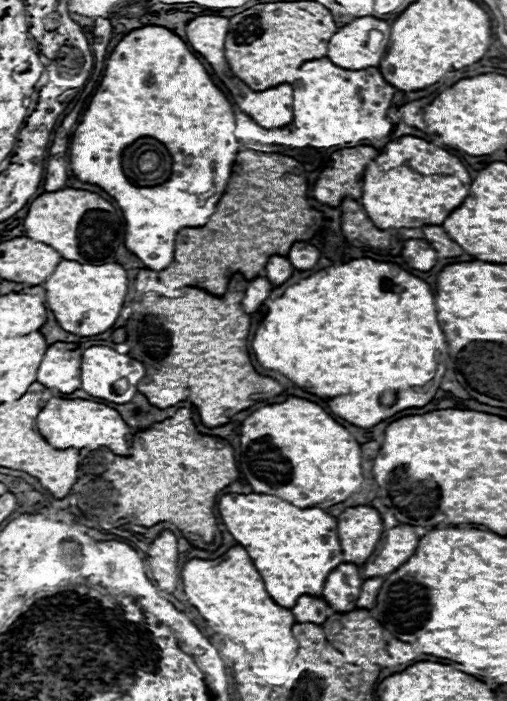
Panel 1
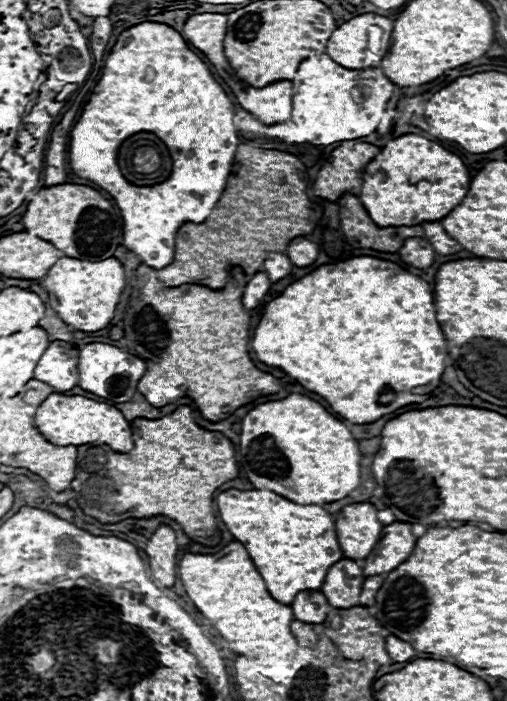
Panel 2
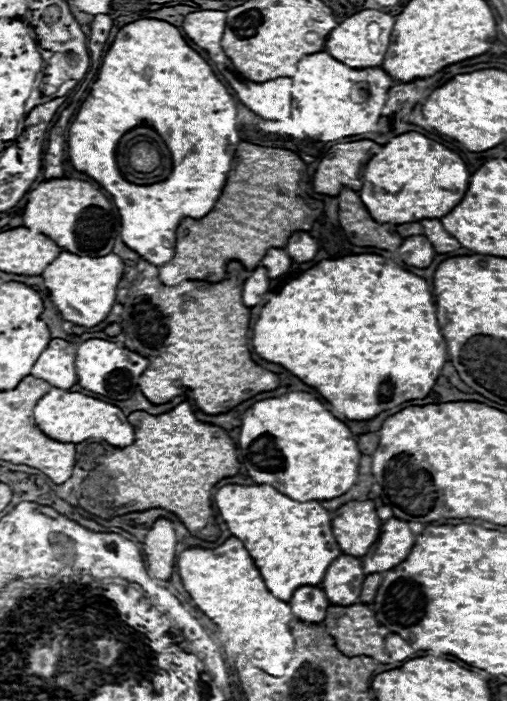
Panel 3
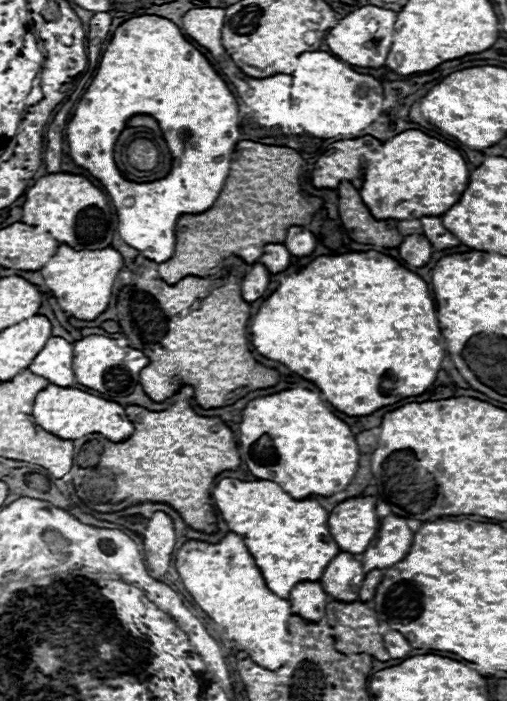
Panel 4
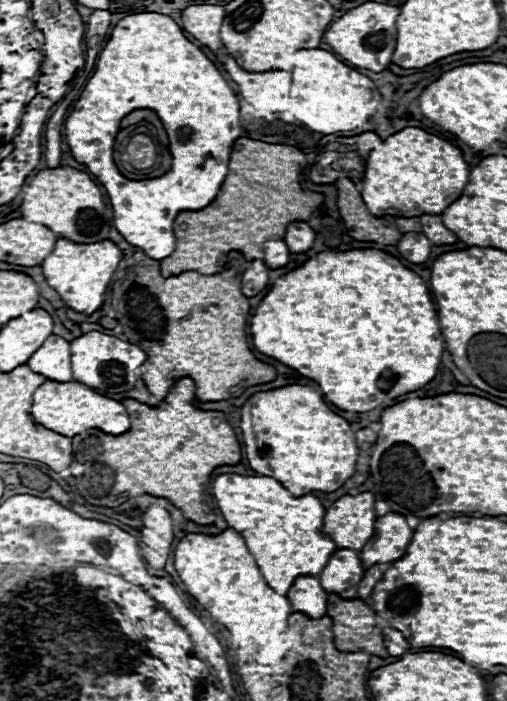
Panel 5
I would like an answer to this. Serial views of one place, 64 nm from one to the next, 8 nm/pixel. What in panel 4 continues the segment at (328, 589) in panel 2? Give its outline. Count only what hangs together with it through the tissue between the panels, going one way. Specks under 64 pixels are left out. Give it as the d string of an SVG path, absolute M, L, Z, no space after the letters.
M340 552L340 556L336 556L336 560L332 560L332 564L328 564L320 584L322 584L324 592L328 596L332 596L334 600L356 602L364 576L366 576L366 572L364 572L360 560L356 560L354 554Z

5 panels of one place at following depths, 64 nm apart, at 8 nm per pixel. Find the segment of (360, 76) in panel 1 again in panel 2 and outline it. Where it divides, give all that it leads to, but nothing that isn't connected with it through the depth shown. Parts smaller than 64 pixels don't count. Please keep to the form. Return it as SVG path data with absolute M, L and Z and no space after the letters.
M320 54L304 60L296 72L292 88L292 122L304 126L308 142L314 146L364 138L378 128L394 90L396 84L392 84L380 68L348 70L330 56Z

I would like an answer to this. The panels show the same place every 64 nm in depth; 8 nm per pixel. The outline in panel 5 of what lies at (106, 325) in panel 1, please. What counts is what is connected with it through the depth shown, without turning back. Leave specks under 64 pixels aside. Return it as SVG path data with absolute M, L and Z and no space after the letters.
M58 238L56 248L48 254L48 260L44 260L42 264L42 274L46 282L60 294L66 308L72 308L76 312L94 314L104 304L106 290L112 284L112 276L120 260L122 260L122 252L110 240L84 246L84 244L72 244L70 240Z

